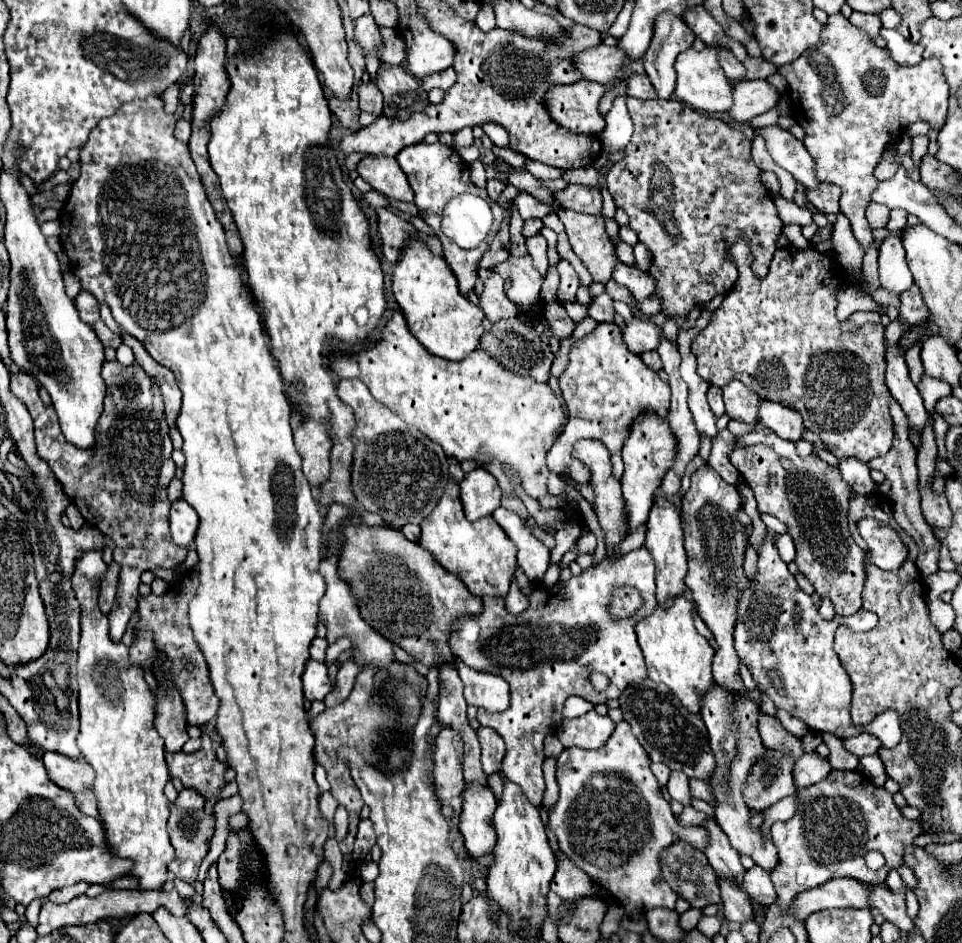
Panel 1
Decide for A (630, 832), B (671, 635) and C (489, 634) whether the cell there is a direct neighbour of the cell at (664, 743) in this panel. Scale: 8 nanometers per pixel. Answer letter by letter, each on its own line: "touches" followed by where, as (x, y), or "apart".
A: touches (638, 739)
B: touches (674, 694)
C: touches (631, 683)

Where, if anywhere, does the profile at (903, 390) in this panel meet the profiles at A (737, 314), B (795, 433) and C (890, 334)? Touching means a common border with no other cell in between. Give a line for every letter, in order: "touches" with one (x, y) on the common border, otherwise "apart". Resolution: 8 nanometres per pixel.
A: touches (884, 374)
B: apart
C: touches (893, 346)

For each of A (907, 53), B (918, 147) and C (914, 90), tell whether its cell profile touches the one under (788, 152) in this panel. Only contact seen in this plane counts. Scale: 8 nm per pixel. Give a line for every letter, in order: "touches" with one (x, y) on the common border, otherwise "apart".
A: apart
B: apart
C: touches (813, 160)

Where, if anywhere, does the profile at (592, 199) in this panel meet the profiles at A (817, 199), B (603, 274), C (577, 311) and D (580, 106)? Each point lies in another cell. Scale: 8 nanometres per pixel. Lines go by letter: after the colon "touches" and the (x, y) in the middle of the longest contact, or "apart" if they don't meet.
A: apart
B: touches (580, 211)
C: apart
D: apart

